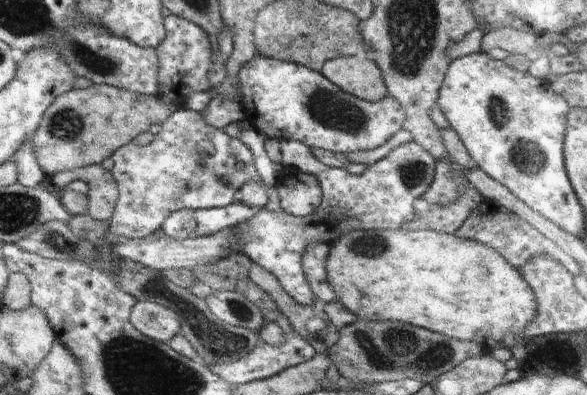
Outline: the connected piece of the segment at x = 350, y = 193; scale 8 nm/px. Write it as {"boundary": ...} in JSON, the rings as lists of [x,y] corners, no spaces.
{"boundary":[[[282,140],[279,143],[283,166],[292,166],[318,178],[318,184],[321,186],[322,192],[320,208],[310,216],[297,217],[289,215],[284,210],[282,212],[272,212],[272,210],[268,210],[267,206],[260,207],[250,220],[246,219],[242,224],[237,224],[234,232],[242,236],[242,253],[250,258],[253,263],[272,272],[284,288],[284,292],[290,294],[298,304],[312,306],[317,301],[316,294],[312,294],[310,284],[308,284],[306,274],[304,274],[304,268],[302,268],[302,254],[304,254],[306,246],[312,244],[312,242],[326,242],[328,244],[338,240],[340,236],[344,236],[348,232],[354,232],[354,230],[396,230],[404,222],[414,220],[416,216],[414,201],[420,199],[420,196],[432,184],[436,158],[428,150],[424,150],[420,144],[412,141],[390,150],[382,160],[378,160],[376,164],[370,164],[362,174],[353,175],[344,168],[326,166],[312,154],[312,149],[309,146],[304,146],[301,142]]]}

